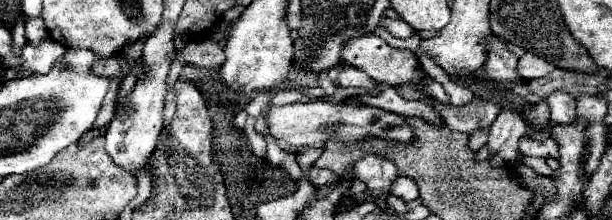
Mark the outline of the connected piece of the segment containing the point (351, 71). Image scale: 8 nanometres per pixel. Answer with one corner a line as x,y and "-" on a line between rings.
345,66
337,78
339,86
361,86
361,88
375,88
375,82
355,66

